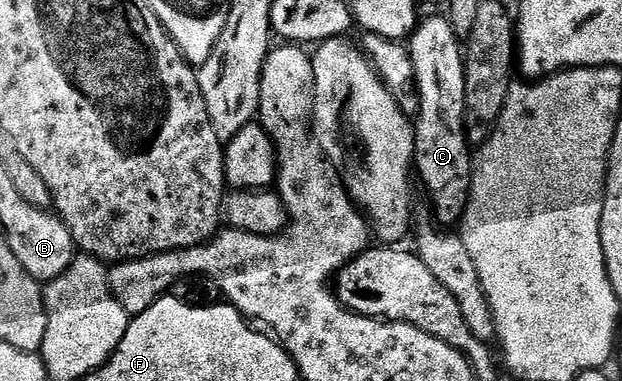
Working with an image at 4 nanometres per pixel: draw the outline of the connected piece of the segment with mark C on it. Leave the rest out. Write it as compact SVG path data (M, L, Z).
M425 16L408 38L407 48L413 64L413 79L416 96L421 96L421 106L417 109L414 128L415 173L421 176L429 197L433 200L432 212L442 226L453 227L460 222L469 202L469 186L473 184L471 172L471 146L467 140L465 127L465 59L463 45L452 29L446 16Z

